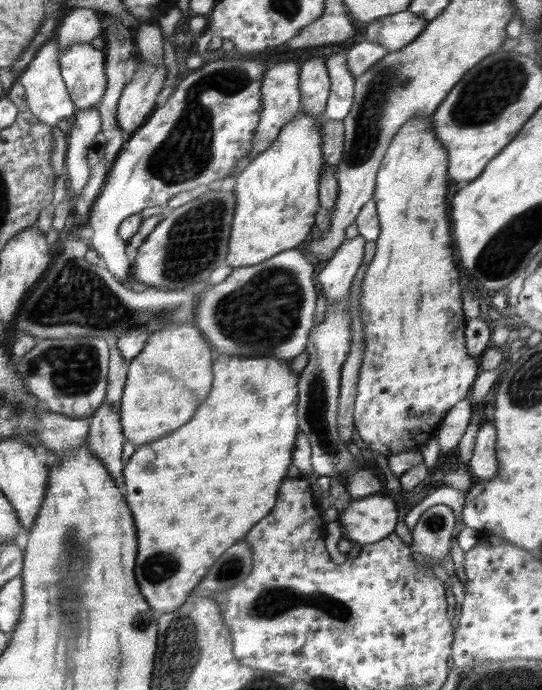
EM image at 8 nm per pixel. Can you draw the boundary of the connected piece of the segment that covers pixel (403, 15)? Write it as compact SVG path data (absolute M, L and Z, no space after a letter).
M409 10L368 23L366 41L380 44L390 52L404 48L424 30L428 21L418 18Z

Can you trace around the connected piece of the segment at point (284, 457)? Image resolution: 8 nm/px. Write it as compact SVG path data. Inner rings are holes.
M220 356L214 362L214 390L210 390L210 398L202 404L202 410L194 414L194 418L182 426L182 430L176 430L174 434L167 434L157 441L146 443L136 448L123 470L125 479L126 497L130 498L130 510L134 510L134 518L138 518L138 582L142 582L142 594L150 598L150 606L157 612L174 612L185 604L186 598L192 595L192 590L200 584L200 580L206 576L208 568L220 558L224 550L228 550L234 542L242 540L246 532L260 520L264 518L278 494L278 486L282 478L286 476L286 468L290 466L292 460L292 444L296 441L298 434L296 430L300 428L300 423L296 418L296 406L298 398L298 374L294 374L290 362L281 362L278 358L234 358L234 356ZM146 468L152 470L152 474L146 474Z

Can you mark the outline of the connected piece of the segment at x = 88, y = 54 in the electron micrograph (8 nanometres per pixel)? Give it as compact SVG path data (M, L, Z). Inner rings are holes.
M85 43L66 45L58 59L61 78L77 110L96 107L108 88L105 50Z

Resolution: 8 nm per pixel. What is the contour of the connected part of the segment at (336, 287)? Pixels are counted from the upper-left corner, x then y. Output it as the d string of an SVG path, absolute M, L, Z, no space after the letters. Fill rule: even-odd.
M362 235L345 239L344 244L318 274L319 286L324 291L328 306L337 304L350 293L357 270L363 263L366 241Z

